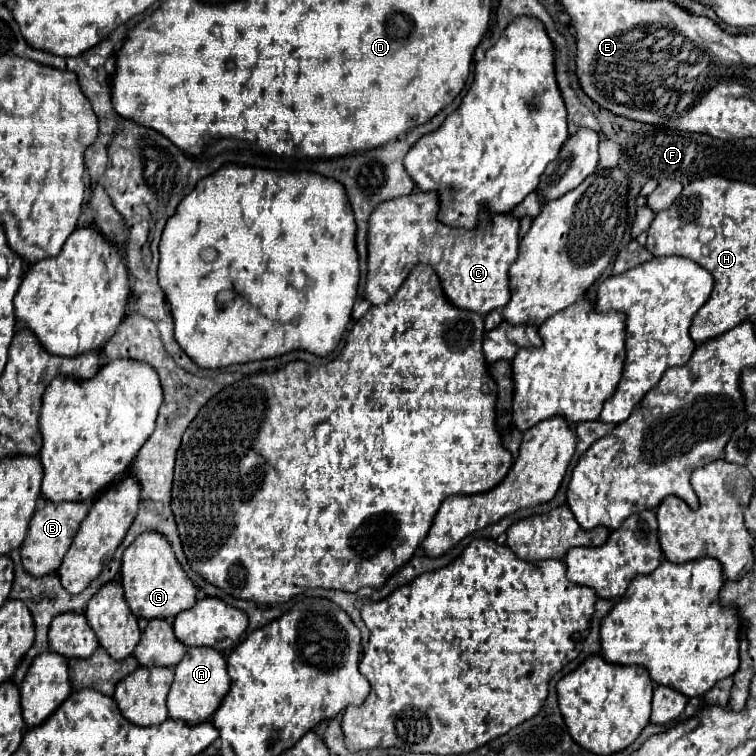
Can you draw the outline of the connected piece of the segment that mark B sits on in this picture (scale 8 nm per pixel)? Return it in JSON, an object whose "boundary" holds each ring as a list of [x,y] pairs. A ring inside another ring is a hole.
{"boundary":[[[44,501],[44,505],[38,505],[36,515],[32,517],[32,523],[28,527],[28,535],[20,547],[22,565],[32,577],[44,577],[44,575],[58,571],[86,513],[88,513],[86,503],[58,503],[58,505],[54,505],[54,503]]]}

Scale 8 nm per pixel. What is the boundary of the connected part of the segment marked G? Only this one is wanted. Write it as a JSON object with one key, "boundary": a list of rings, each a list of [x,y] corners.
{"boundary":[[[142,533],[136,541],[124,551],[120,567],[120,583],[124,587],[124,597],[134,617],[144,619],[168,619],[172,621],[180,611],[194,607],[196,603],[196,585],[186,577],[182,565],[176,561],[168,541],[154,533]]]}

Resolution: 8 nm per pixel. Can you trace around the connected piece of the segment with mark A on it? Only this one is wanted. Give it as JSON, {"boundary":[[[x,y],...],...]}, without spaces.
{"boundary":[[[190,647],[184,659],[176,665],[176,677],[168,693],[168,715],[174,721],[184,721],[186,725],[196,725],[200,721],[210,721],[220,707],[224,695],[230,689],[230,677],[226,673],[226,661],[222,653],[210,647]]]}

